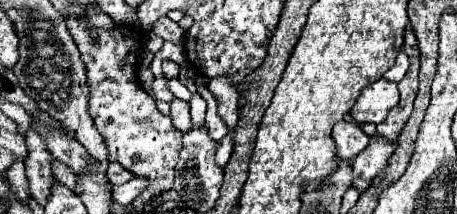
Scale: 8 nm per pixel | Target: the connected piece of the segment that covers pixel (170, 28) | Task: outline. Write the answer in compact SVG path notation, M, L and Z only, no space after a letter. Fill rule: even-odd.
M160 17L160 19L154 23L152 31L154 31L158 37L162 37L164 41L172 41L172 43L182 43L182 37L184 37L184 31L182 31L172 19L168 19L168 17Z

